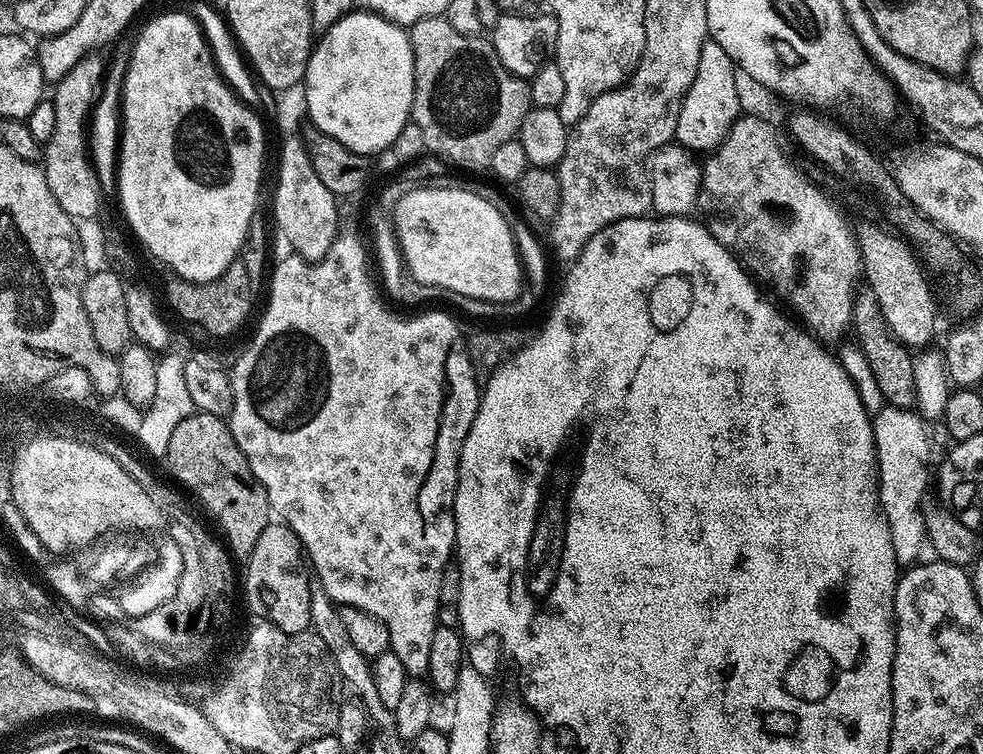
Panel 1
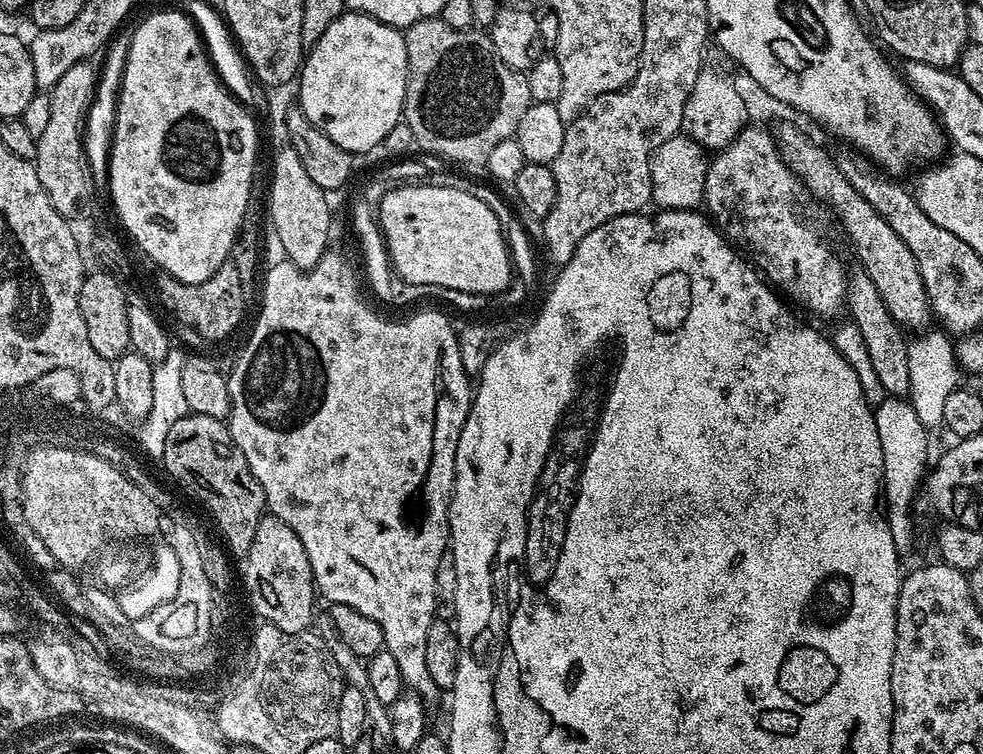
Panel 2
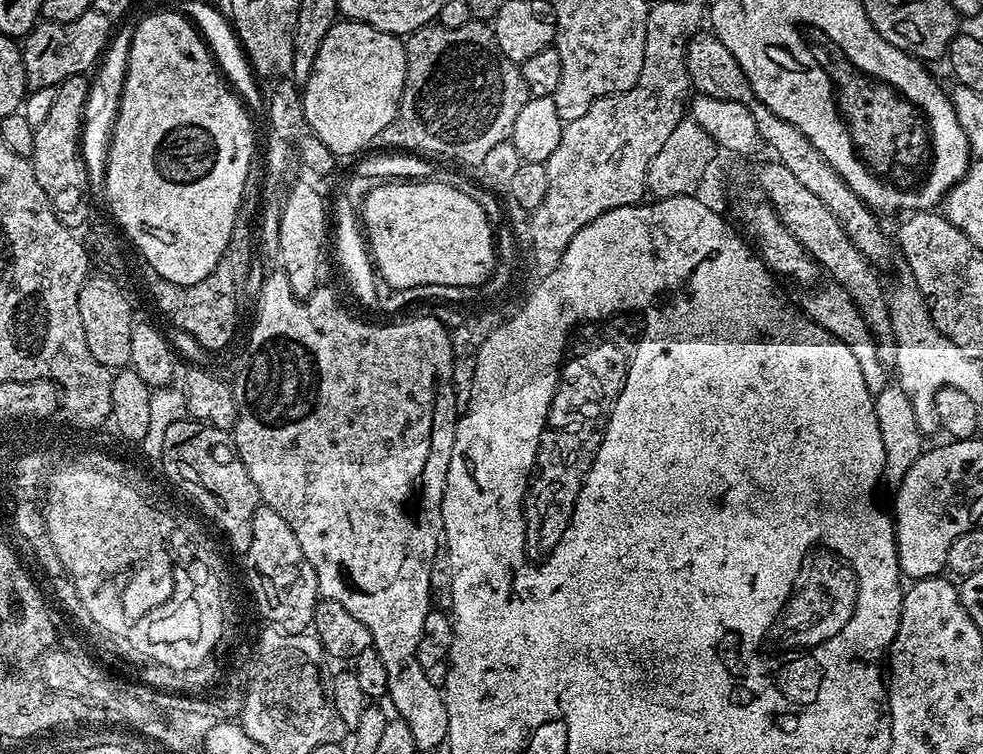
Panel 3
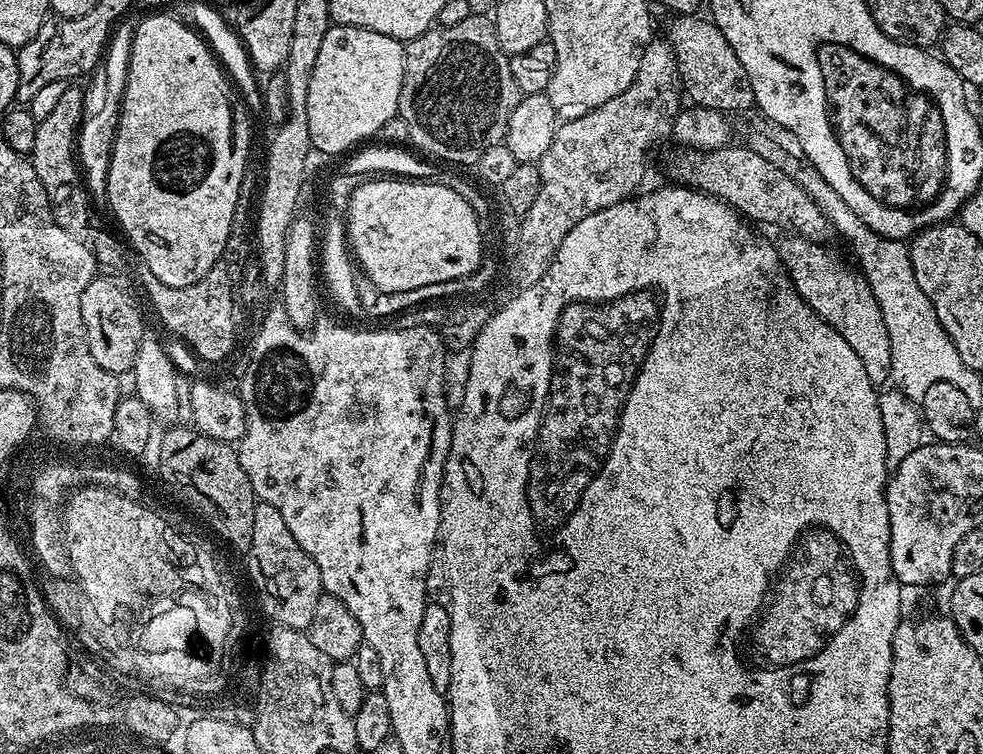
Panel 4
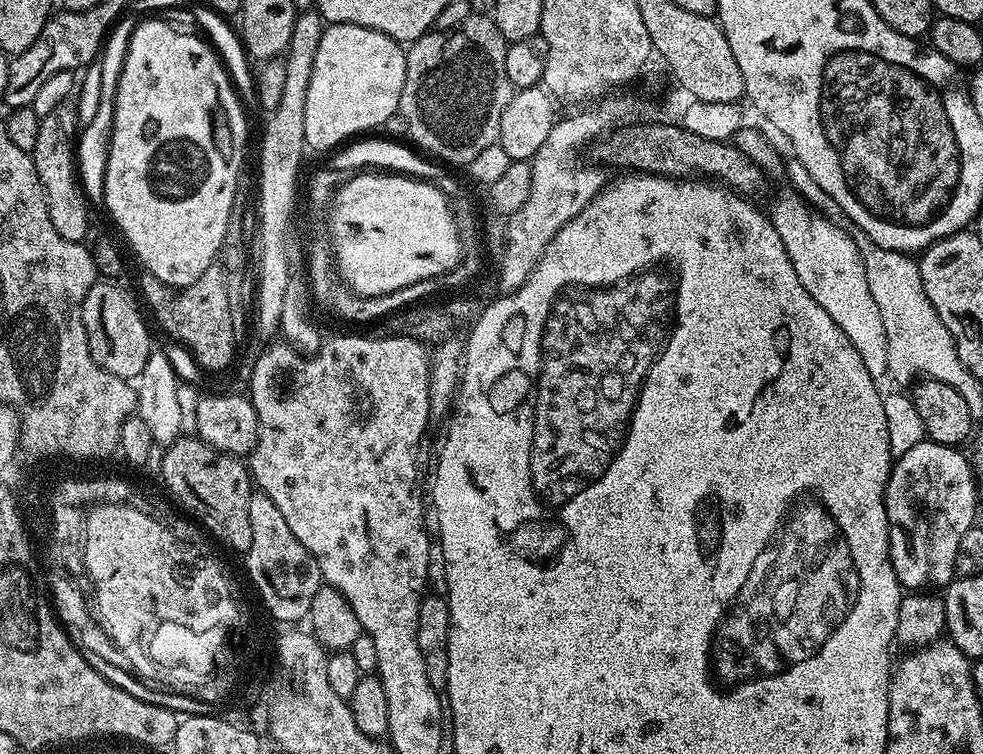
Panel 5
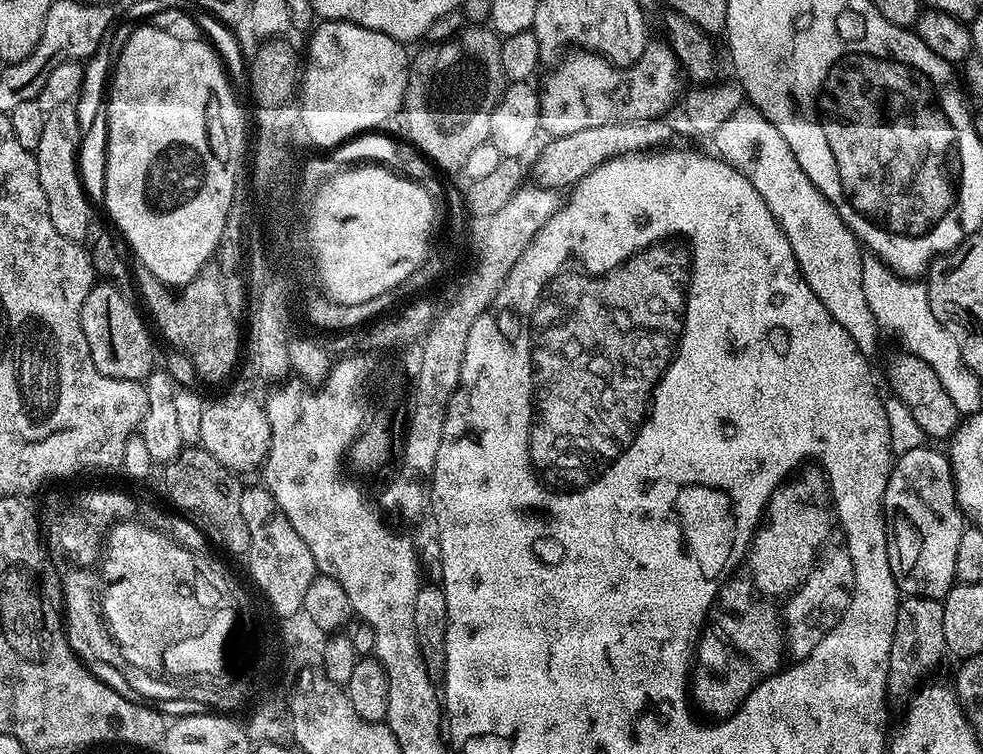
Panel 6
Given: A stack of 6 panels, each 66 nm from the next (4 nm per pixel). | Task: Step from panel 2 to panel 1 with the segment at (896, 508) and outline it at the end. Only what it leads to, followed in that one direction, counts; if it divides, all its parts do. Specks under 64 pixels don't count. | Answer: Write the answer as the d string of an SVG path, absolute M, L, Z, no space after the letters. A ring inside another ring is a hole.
M886 406L872 416L880 508L890 526L890 542L894 542L894 558L900 566L915 565L921 559L920 551L926 548L922 505L928 488L928 455L932 452L927 427L919 411L909 408Z

